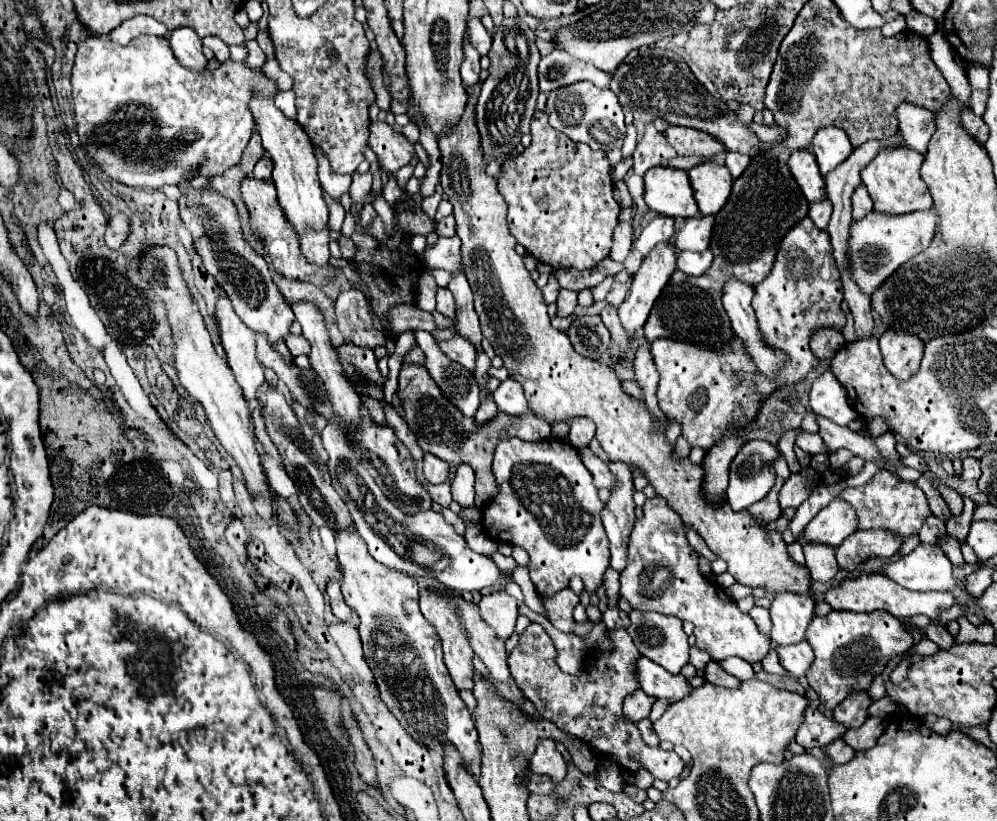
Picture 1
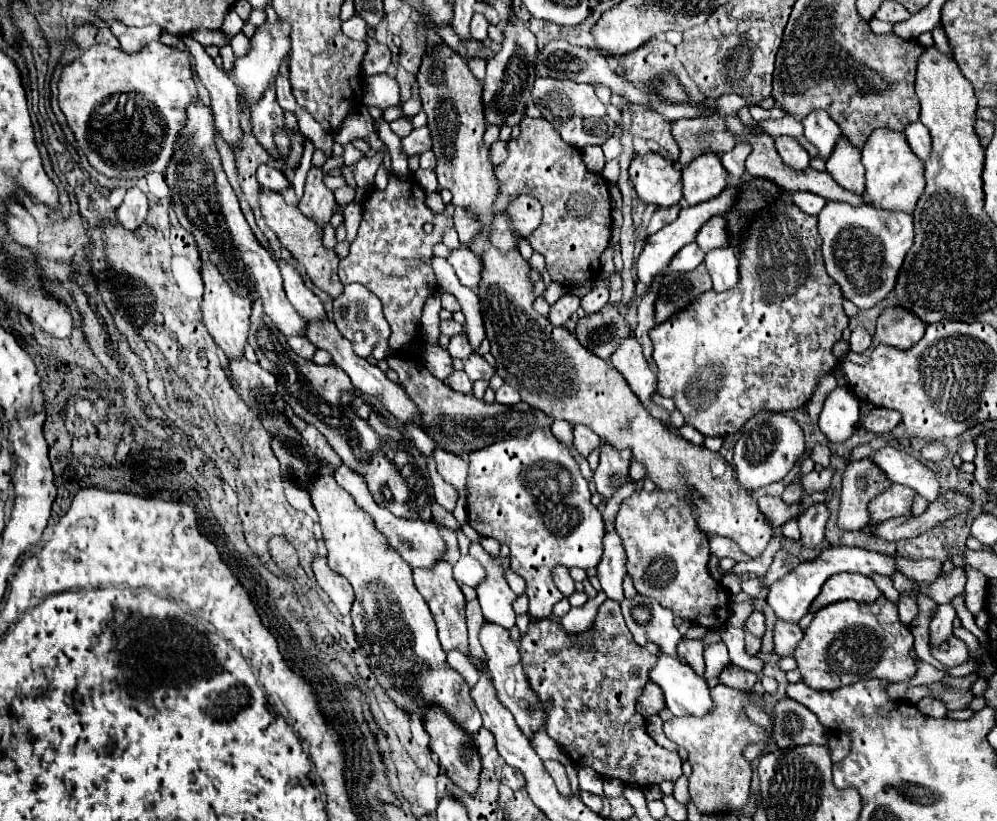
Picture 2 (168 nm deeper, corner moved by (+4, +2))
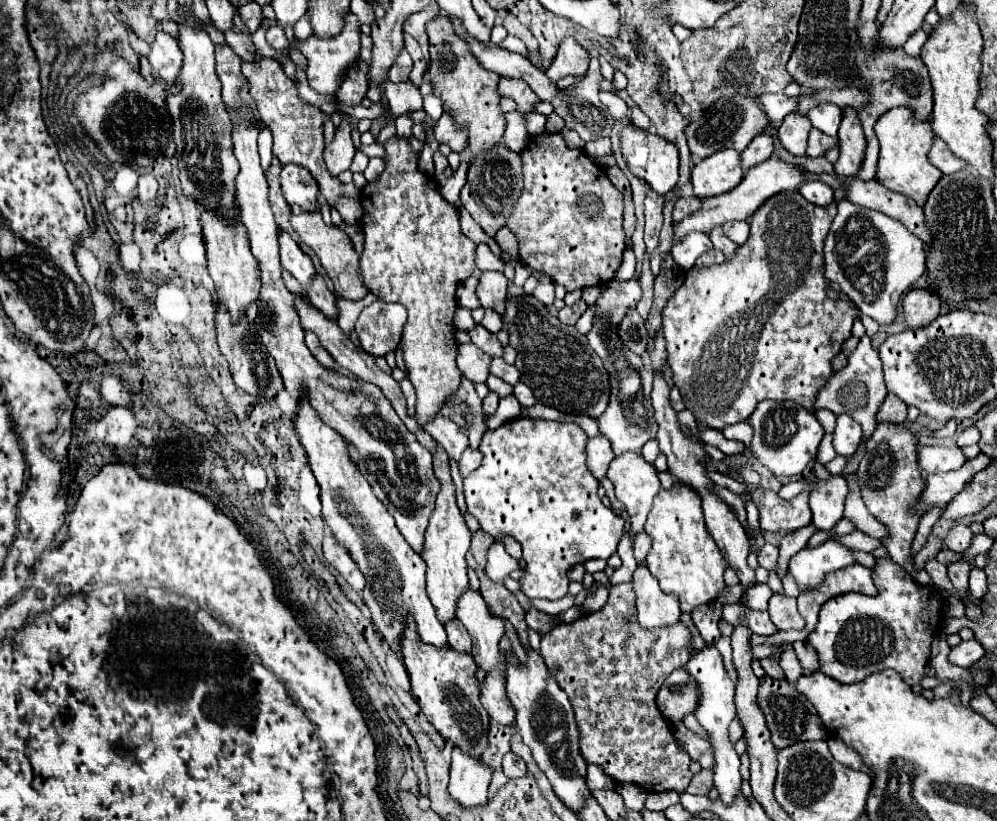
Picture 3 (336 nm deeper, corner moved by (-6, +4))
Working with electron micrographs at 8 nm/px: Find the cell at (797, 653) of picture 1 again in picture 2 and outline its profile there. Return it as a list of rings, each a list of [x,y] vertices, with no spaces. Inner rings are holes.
[[[784,620],[774,622],[774,644],[776,644],[776,654],[780,656],[792,656],[796,644],[802,640],[804,632],[800,630],[798,624],[788,624]]]

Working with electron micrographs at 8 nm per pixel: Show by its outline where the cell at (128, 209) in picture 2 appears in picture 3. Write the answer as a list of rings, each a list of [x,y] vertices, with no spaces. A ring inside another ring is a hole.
[[[146,174],[146,176],[140,176],[138,180],[138,198],[140,202],[150,202],[156,198],[156,190],[158,190],[158,182],[154,180],[154,176]]]

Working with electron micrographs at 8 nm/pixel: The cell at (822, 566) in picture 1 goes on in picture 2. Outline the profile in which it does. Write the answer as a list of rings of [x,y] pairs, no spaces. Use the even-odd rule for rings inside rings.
[[[826,502],[812,504],[800,514],[798,526],[802,532],[802,542],[806,546],[816,546],[824,540],[824,528],[828,518],[830,518],[830,508]]]

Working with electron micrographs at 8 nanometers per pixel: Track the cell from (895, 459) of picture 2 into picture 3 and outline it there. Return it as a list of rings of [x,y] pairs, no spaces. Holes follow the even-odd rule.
[[[918,446],[918,466],[930,474],[942,474],[958,470],[966,462],[960,448],[946,446]]]

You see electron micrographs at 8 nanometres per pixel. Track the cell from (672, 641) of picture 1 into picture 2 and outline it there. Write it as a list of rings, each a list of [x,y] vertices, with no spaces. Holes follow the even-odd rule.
[[[636,594],[634,598],[624,598],[622,614],[626,626],[630,628],[638,644],[652,640],[660,646],[662,654],[676,656],[676,644],[682,638],[674,626],[674,614],[668,608],[662,608],[658,600]]]

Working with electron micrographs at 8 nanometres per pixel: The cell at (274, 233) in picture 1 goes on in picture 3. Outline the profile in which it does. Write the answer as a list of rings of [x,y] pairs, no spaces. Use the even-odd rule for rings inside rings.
[[[292,210],[290,224],[292,224],[294,232],[300,236],[300,240],[304,244],[308,244],[312,248],[312,252],[320,258],[320,264],[326,270],[326,274],[330,276],[332,286],[338,296],[342,296],[346,300],[362,300],[368,294],[366,286],[362,286],[362,280],[358,278],[358,254],[356,254],[350,238],[342,230],[338,230],[336,226],[324,224],[322,214],[318,210],[314,210],[314,212]]]

